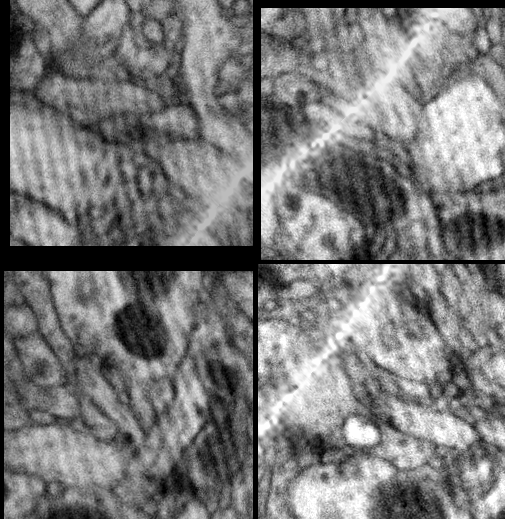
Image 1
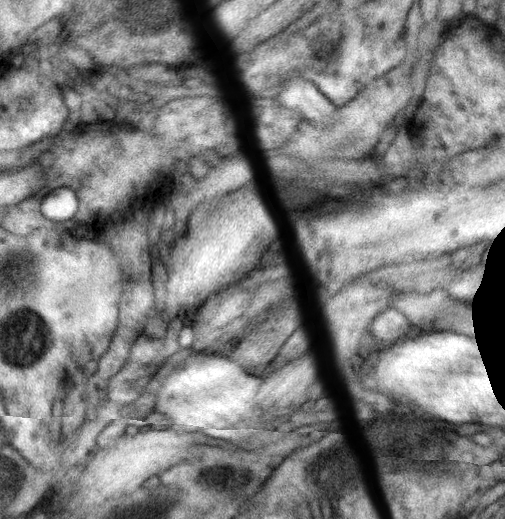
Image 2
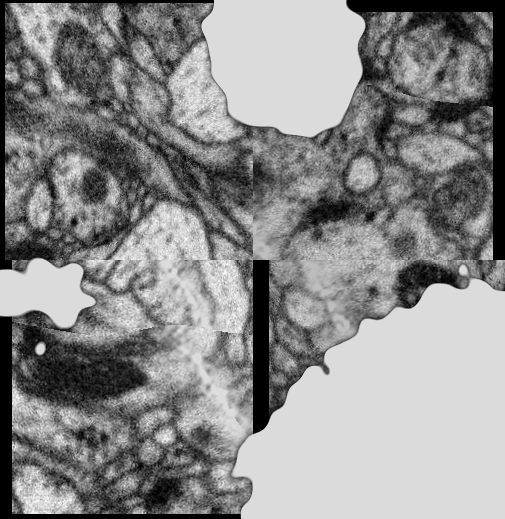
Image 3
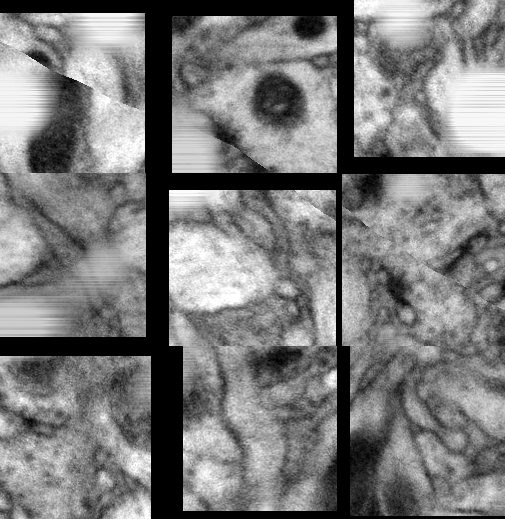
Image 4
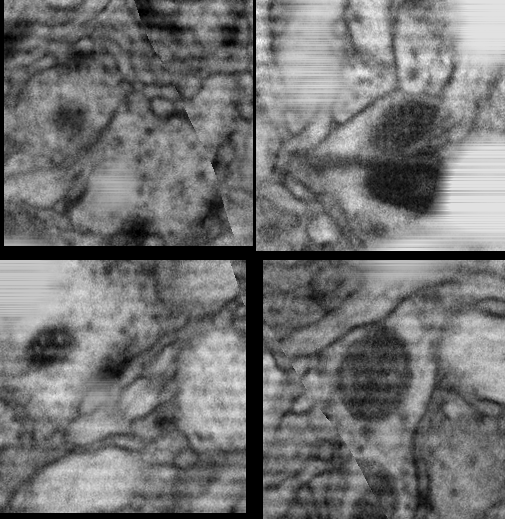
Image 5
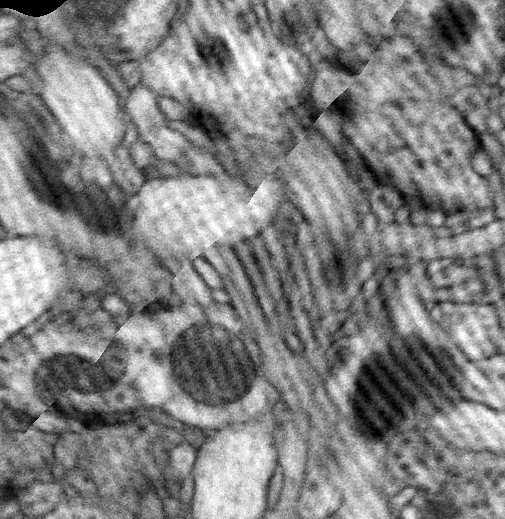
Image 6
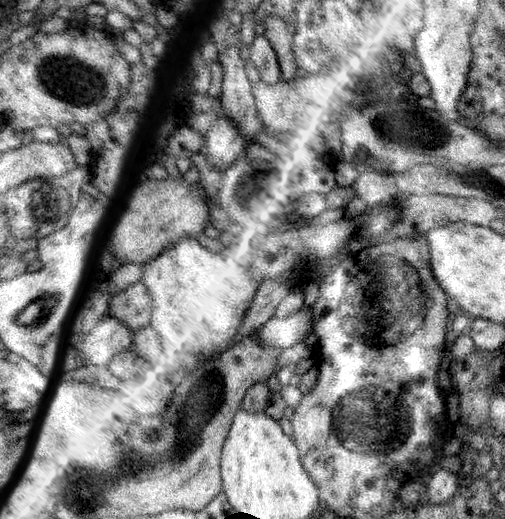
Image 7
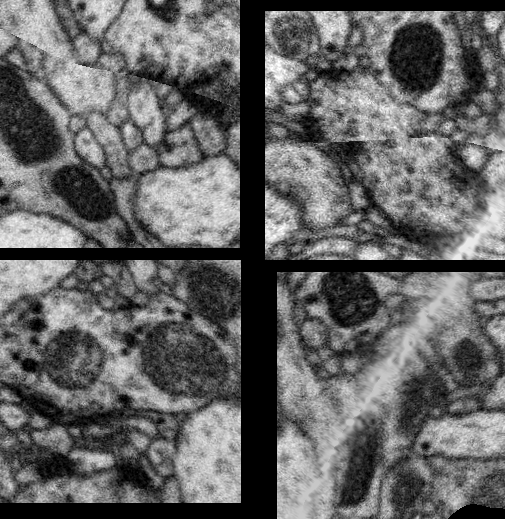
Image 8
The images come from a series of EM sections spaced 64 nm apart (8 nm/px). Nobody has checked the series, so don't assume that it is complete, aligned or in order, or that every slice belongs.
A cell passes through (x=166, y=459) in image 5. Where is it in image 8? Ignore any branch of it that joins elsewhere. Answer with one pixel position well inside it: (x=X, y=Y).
(x=116, y=155)

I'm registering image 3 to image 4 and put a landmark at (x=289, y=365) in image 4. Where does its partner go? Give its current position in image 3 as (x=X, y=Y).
(x=160, y=485)

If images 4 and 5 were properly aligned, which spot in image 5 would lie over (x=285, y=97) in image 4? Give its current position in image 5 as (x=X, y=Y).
(x=51, y=337)

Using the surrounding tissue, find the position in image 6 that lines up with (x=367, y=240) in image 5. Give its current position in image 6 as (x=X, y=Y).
(x=322, y=361)

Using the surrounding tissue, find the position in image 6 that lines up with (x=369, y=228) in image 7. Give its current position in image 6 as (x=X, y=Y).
(x=278, y=357)

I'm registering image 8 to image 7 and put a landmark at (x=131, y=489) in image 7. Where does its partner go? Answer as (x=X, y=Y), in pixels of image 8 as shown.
(x=3, y=126)

